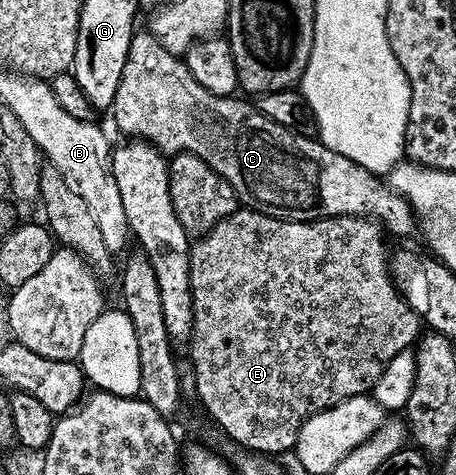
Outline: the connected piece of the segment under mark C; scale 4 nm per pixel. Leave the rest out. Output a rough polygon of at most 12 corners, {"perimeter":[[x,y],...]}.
{"perimeter":[[134,34],[111,114],[242,208],[414,234],[384,178]]}

